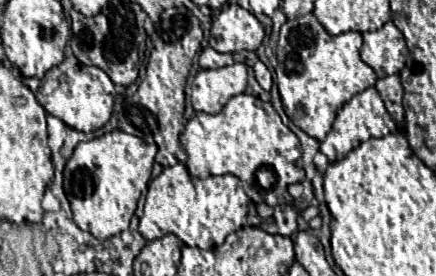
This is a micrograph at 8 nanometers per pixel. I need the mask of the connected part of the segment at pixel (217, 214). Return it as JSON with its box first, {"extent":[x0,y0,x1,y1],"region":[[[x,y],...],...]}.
{"extent":[140,163,250,249],"region":[[[176,163],[150,181],[144,215],[140,217],[140,233],[148,241],[172,233],[190,247],[210,249],[212,245],[222,245],[232,231],[238,231],[246,223],[248,203],[250,199],[238,177],[214,175],[198,179],[192,177],[182,163]]]}

